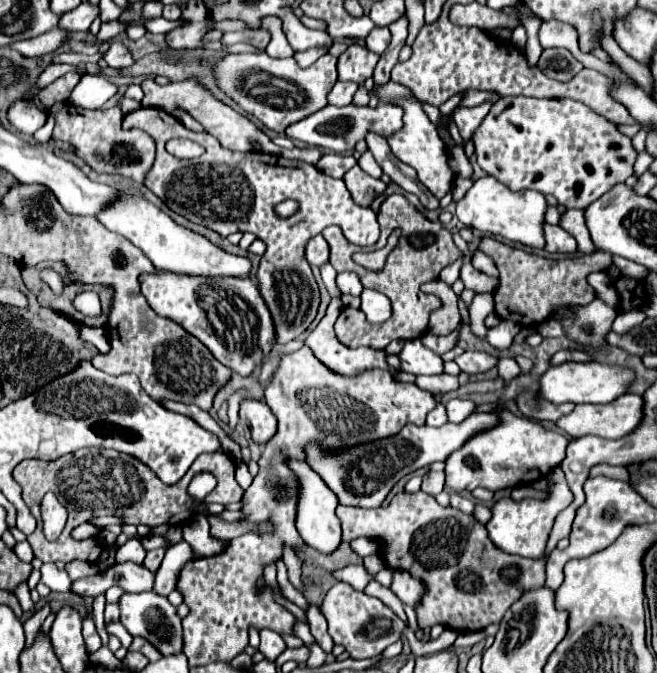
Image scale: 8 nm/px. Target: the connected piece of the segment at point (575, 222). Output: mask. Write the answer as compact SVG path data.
M581 209L565 211L563 217L561 217L561 227L565 231L569 231L577 239L581 253L593 253L593 251L597 251L597 247L591 241L587 223L585 223L585 211L581 211Z

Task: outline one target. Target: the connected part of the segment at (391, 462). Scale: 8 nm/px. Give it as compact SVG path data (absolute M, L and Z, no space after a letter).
M473 413L459 425L445 423L443 427L437 427L437 429L427 427L427 425L423 425L423 427L405 425L401 433L385 437L385 439L377 439L371 443L329 451L313 441L313 443L307 443L303 447L303 451L305 451L309 467L337 495L339 505L373 509L383 503L383 499L387 497L391 487L401 477L413 473L425 465L431 465L435 461L445 461L457 447L461 447L465 443L465 437L469 437L477 431L483 431L485 427L493 427L493 423L497 423L495 413Z

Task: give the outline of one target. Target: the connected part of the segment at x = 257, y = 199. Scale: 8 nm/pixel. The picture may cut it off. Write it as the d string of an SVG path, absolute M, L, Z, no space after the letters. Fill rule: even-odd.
M141 107L141 109L125 115L123 117L123 129L133 129L133 127L151 135L157 143L157 159L155 159L153 169L145 175L145 187L151 189L171 211L183 215L191 223L197 223L197 225L203 225L207 229L217 231L221 237L227 237L229 233L235 233L235 231L249 231L267 245L265 257L261 257L261 265L257 269L257 285L259 285L259 293L261 293L263 301L267 303L271 317L273 317L275 343L283 345L283 343L289 343L289 341L301 337L307 331L307 327L313 323L317 309L319 309L319 303L321 303L317 281L315 281L311 267L305 259L305 243L313 235L321 233L325 227L331 227L331 225L341 227L345 237L351 243L361 245L361 247L375 245L379 239L379 225L377 225L375 211L371 211L369 207L357 205L351 199L343 179L329 177L309 163L289 161L289 159L283 159L277 155L267 155L267 153L257 153L257 151L237 153L237 151L221 149L221 145L217 143L217 139L213 139L213 135L189 131L187 127L183 127L183 123L179 119L175 119L173 115L169 115L163 109ZM173 137L185 137L185 139L191 139L195 143L201 143L205 147L205 155L201 155L199 159L177 159L177 157L169 155L165 151L165 143ZM285 199L297 199L301 203L301 209L299 209L299 213L295 213L289 219L279 219L275 215L273 207Z

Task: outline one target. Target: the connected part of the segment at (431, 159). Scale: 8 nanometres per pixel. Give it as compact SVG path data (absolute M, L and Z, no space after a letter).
M399 97L399 99L389 99L387 103L397 105L397 107L403 109L403 127L387 139L387 143L389 143L391 151L393 151L393 155L395 155L399 161L411 165L411 167L417 171L419 181L421 181L437 199L445 197L445 195L451 191L451 185L453 185L455 175L453 175L453 171L451 171L451 167L449 167L449 151L447 151L447 147L443 145L441 137L437 135L435 125L431 123L431 119L427 117L427 113L423 111L423 107L421 107L421 103L419 103L417 99Z

